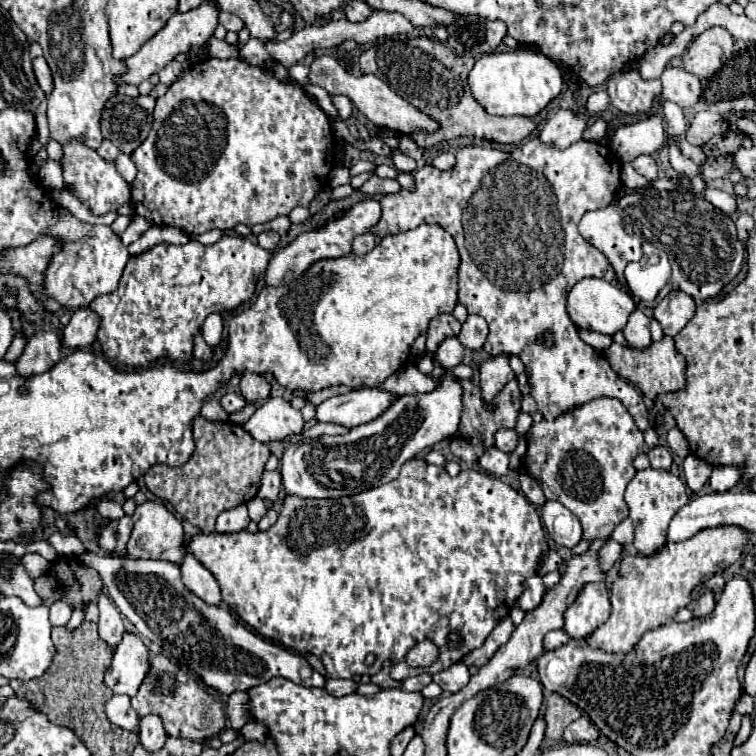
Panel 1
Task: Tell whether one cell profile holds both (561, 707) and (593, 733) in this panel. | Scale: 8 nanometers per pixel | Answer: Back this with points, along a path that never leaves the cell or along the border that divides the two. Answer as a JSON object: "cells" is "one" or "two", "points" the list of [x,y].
{"cells":"two","points":[[563,742],[563,734],[565,728],[569,726],[571,722],[574,722],[575,720],[577,720],[577,718],[580,718],[583,714]]}

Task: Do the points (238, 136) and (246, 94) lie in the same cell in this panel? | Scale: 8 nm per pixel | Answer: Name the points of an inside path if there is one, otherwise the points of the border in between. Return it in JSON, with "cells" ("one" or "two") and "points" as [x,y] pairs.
{"cells":"one","points":[[239,136],[241,126]]}

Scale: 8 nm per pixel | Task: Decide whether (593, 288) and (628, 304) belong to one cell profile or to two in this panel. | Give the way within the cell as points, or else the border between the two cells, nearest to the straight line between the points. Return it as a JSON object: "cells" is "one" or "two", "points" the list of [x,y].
{"cells":"one","points":[[623,303]]}

